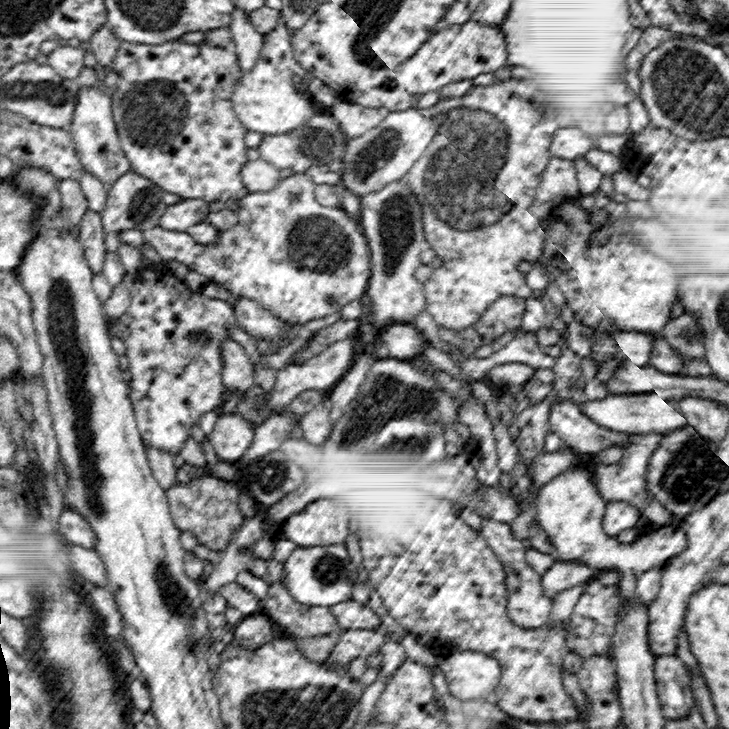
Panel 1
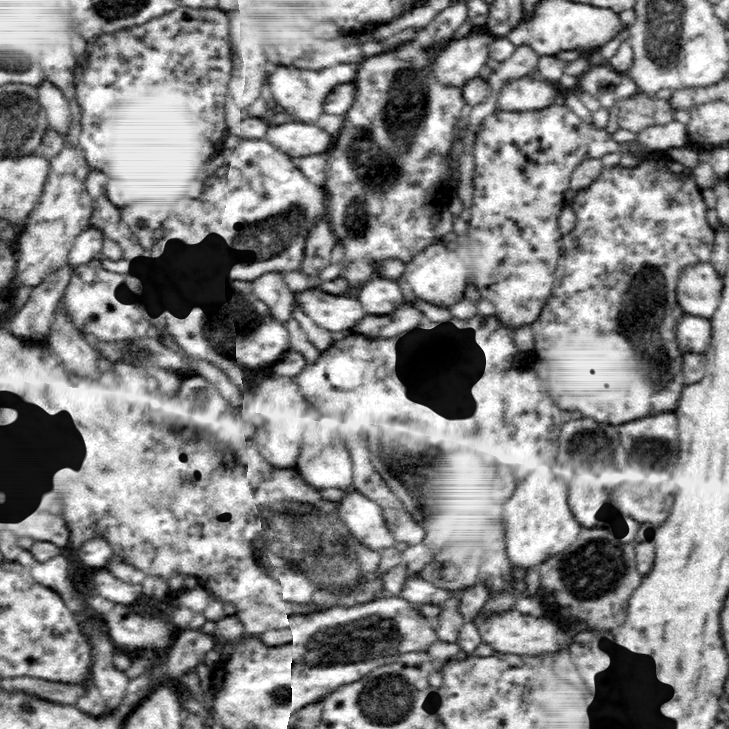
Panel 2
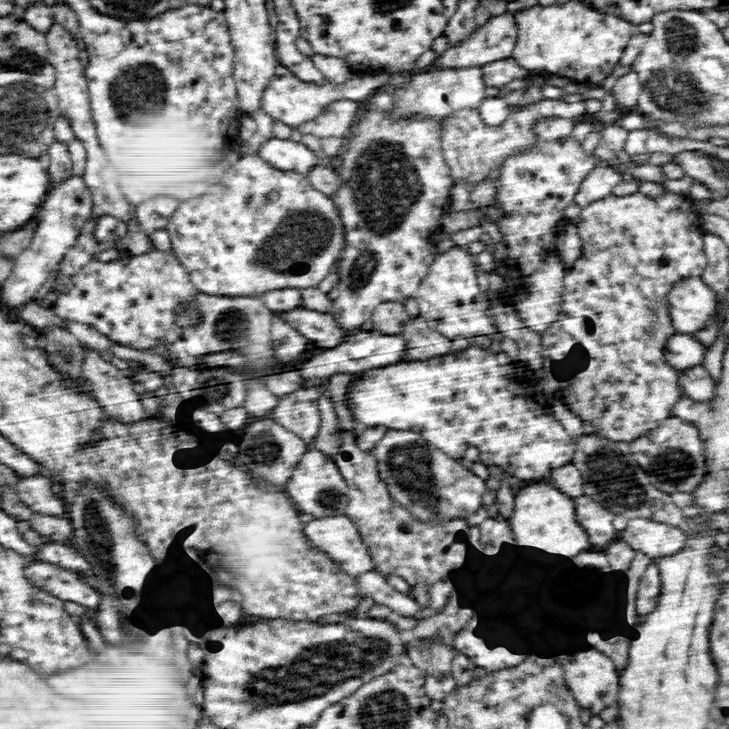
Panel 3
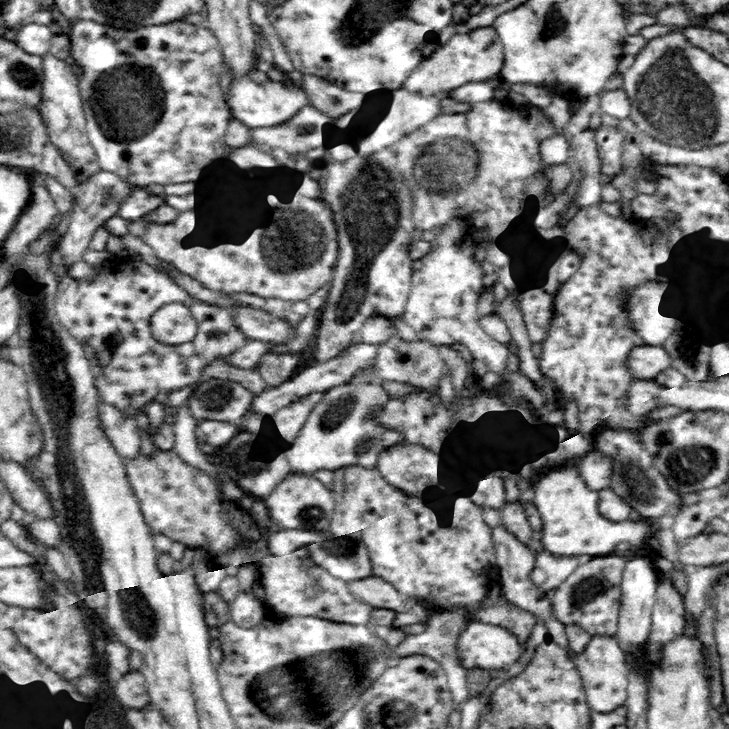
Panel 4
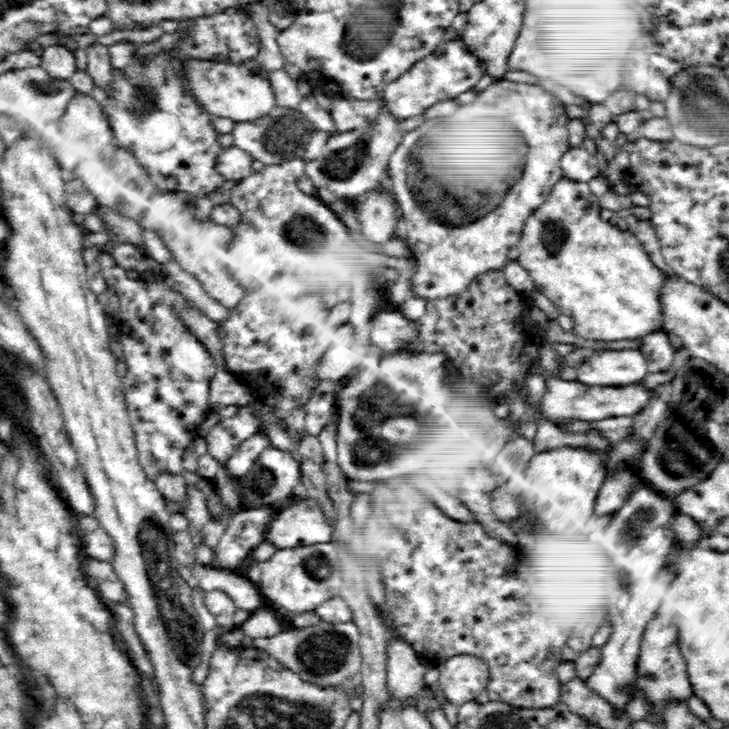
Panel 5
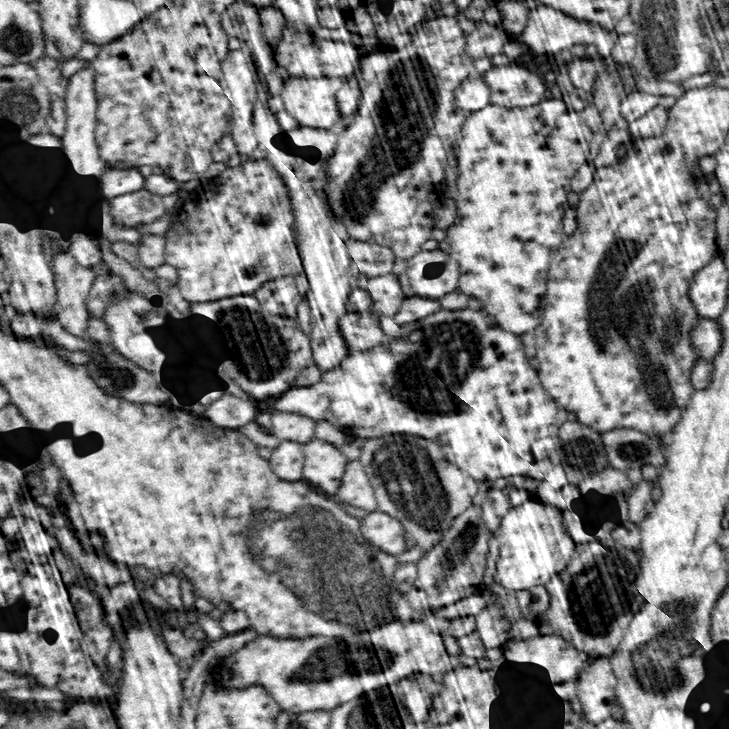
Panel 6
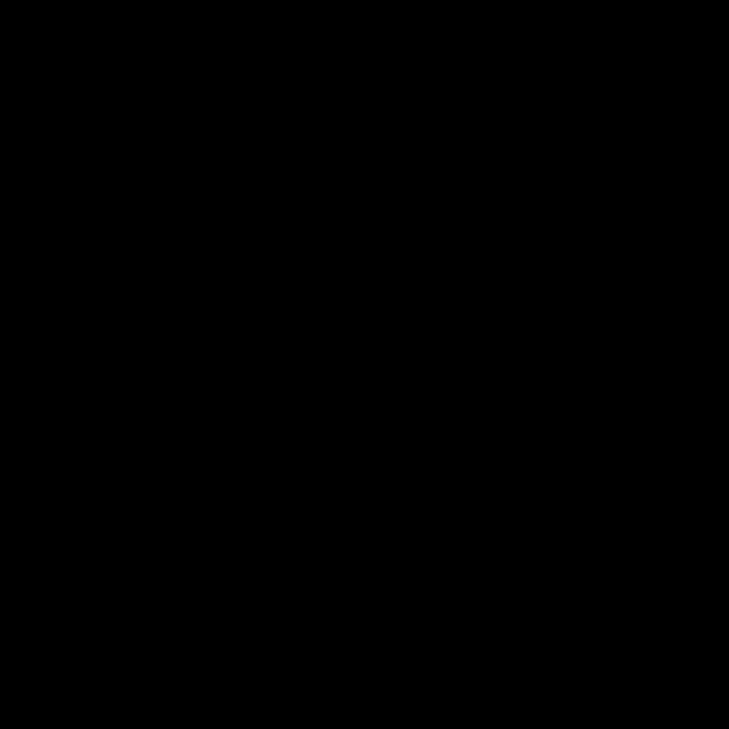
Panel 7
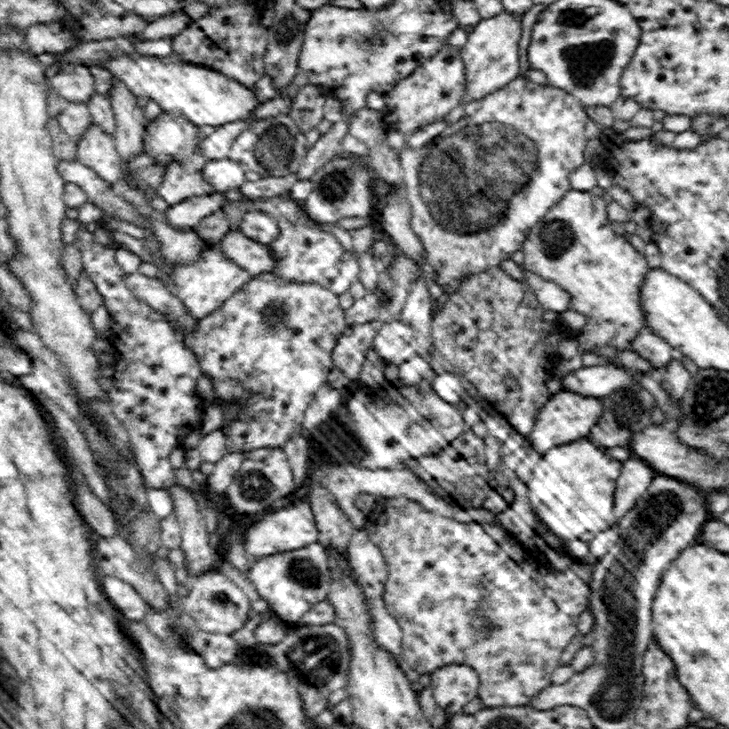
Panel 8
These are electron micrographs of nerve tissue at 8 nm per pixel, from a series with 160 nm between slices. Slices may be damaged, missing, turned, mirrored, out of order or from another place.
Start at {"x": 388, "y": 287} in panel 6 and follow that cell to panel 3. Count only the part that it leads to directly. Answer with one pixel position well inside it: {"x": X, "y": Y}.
{"x": 389, "y": 318}

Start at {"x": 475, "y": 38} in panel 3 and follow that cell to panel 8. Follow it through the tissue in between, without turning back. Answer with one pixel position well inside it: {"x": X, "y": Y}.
{"x": 427, "y": 96}

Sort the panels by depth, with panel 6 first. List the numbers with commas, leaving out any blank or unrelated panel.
6, 2, 3, 4, 1, 5, 8

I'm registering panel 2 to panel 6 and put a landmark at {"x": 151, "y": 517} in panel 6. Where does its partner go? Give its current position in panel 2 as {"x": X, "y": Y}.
{"x": 151, "y": 523}

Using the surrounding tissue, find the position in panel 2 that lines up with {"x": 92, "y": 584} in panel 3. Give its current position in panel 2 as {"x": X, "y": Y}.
{"x": 99, "y": 598}

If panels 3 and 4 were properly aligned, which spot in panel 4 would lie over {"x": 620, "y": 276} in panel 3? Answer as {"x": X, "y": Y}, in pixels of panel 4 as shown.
{"x": 606, "y": 281}

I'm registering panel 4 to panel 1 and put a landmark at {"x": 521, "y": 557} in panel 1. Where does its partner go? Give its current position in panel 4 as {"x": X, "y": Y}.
{"x": 525, "y": 540}

